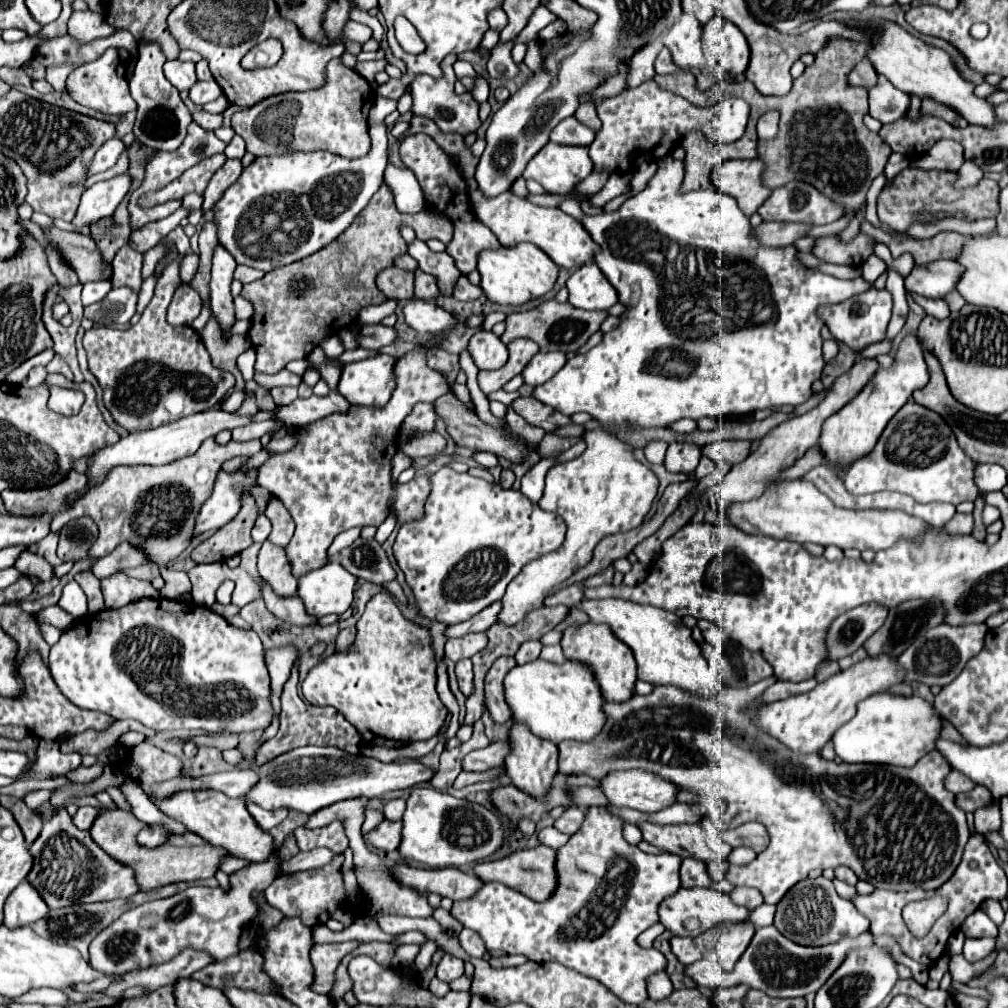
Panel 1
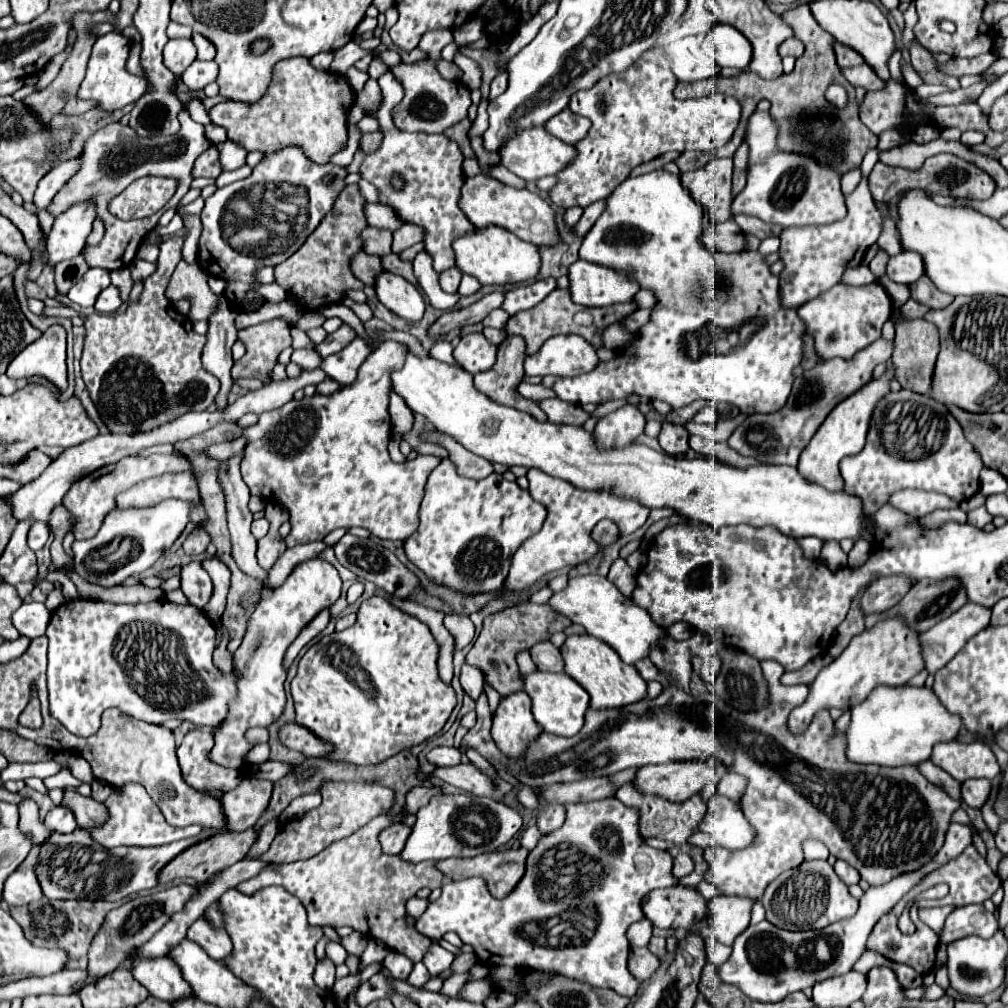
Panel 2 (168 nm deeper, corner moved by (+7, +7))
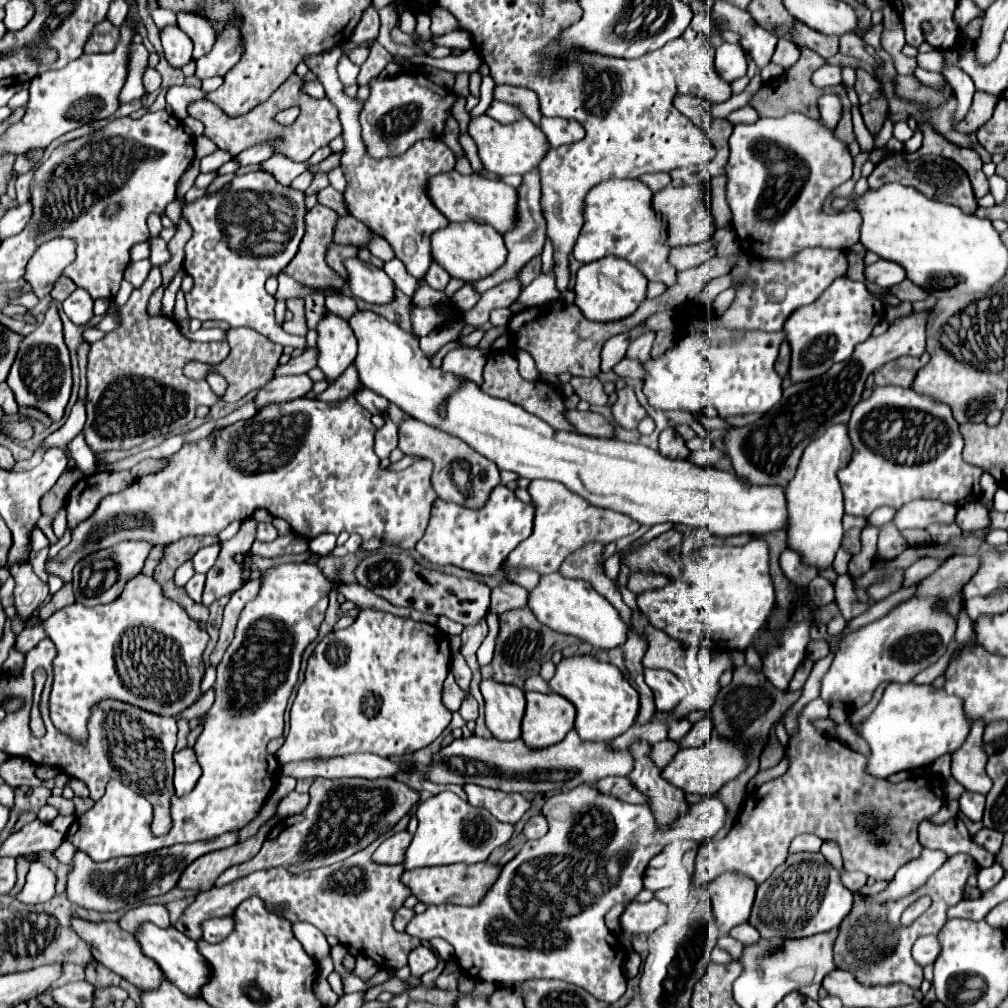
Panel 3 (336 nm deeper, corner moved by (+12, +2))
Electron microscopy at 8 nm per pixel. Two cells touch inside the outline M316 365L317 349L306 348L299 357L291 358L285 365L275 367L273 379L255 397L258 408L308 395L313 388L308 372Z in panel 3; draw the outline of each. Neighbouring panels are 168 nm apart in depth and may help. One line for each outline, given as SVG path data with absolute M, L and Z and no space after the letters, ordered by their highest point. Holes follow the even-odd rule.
M306 348L299 357L291 358L285 365L278 365L273 377L308 374L317 365L317 349Z
M308 374L273 377L259 390L255 397L255 403L258 408L272 403L283 403L308 395L312 388L313 382Z

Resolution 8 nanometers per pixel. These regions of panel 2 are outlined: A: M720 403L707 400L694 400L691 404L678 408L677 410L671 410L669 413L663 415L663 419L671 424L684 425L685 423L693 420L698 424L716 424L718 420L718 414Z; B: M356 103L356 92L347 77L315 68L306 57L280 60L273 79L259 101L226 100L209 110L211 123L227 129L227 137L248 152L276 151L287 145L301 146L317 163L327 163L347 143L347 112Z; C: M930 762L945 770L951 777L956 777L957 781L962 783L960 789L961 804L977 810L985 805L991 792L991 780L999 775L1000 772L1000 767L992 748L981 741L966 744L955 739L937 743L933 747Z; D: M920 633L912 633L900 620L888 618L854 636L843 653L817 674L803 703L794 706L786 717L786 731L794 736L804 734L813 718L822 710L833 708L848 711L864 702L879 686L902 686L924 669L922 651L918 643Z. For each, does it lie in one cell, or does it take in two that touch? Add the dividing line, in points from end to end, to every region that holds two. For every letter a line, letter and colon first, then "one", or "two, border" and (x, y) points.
A: two, border (717, 414), (715, 408), (709, 404), (700, 409), (692, 417), (693, 419)
B: one
C: two, border (990, 780), (986, 778), (969, 778), (961, 782)
D: one

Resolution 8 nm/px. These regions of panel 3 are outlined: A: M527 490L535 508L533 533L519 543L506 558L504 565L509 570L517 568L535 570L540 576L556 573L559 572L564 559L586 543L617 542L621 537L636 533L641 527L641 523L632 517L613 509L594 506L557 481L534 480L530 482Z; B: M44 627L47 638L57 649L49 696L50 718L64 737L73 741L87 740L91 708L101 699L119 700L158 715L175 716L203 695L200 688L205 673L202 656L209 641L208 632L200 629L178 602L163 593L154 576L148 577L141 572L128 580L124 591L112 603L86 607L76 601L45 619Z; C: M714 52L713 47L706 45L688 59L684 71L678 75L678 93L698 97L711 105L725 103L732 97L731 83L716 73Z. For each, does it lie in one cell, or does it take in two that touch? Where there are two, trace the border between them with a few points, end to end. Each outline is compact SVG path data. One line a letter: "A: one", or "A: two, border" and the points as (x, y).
A: one
B: one
C: one

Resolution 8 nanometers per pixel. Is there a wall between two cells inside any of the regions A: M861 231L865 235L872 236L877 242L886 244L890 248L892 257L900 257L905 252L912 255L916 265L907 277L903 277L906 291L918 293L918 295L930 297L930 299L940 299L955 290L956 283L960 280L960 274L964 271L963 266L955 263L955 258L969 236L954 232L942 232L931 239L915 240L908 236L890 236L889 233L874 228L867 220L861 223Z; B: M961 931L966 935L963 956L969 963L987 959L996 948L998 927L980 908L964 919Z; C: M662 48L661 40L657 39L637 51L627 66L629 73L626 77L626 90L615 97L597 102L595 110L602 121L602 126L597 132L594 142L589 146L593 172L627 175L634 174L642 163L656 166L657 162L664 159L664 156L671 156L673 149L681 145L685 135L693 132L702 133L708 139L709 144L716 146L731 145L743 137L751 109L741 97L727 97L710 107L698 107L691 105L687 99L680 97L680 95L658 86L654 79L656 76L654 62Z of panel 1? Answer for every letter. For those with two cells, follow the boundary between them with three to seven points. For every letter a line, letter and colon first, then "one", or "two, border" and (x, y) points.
A: two, border (954, 260), (940, 258), (916, 265)
B: two, border (967, 938), (990, 937), (994, 940)
C: two, border (653, 78), (648, 78), (626, 90)

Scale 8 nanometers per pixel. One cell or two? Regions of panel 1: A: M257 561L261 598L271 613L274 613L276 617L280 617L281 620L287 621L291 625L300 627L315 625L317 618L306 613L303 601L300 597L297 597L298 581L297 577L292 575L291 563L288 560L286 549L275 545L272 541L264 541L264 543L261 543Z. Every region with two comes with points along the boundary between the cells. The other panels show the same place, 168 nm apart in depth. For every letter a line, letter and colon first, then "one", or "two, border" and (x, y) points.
A: two, border (260, 579), (264, 579), (278, 595), (296, 596)

